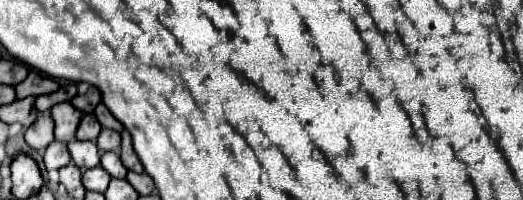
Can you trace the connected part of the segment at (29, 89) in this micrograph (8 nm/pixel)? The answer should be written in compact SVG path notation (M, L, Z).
M30 71L30 75L16 85L16 93L18 93L18 99L22 97L28 97L28 95L48 95L48 93L54 93L60 85L52 79L52 77L46 77L38 71Z

